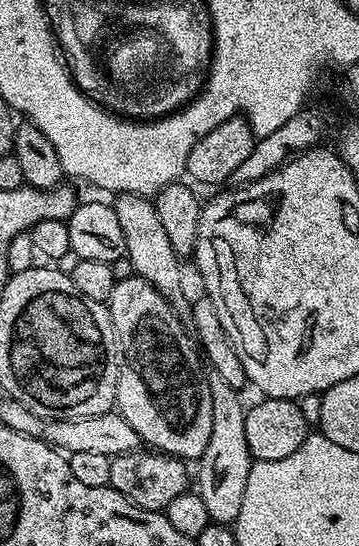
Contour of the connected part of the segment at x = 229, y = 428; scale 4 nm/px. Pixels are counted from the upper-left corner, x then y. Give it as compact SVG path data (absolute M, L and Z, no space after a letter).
M215 371L207 374L211 386L211 435L207 447L197 461L198 472L195 472L195 486L206 503L209 519L212 523L232 525L236 523L240 507L243 506L243 495L247 488L247 477L250 474L252 456L247 446L245 413L236 388L230 388Z

